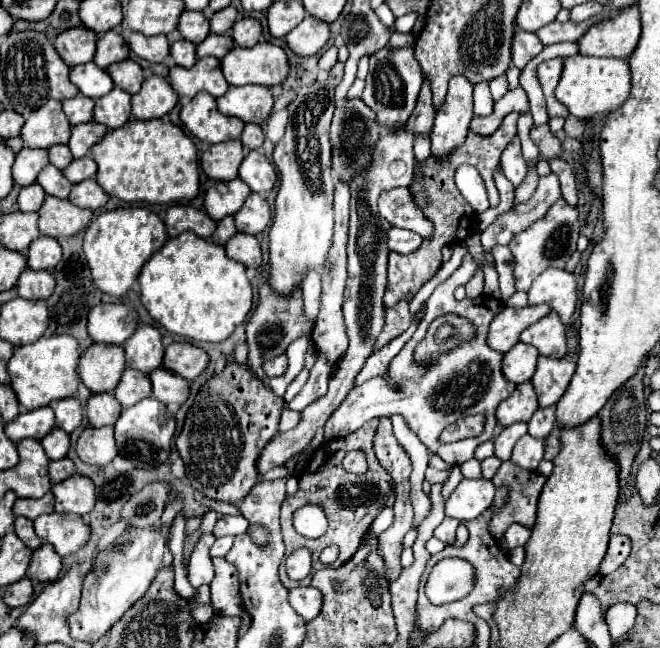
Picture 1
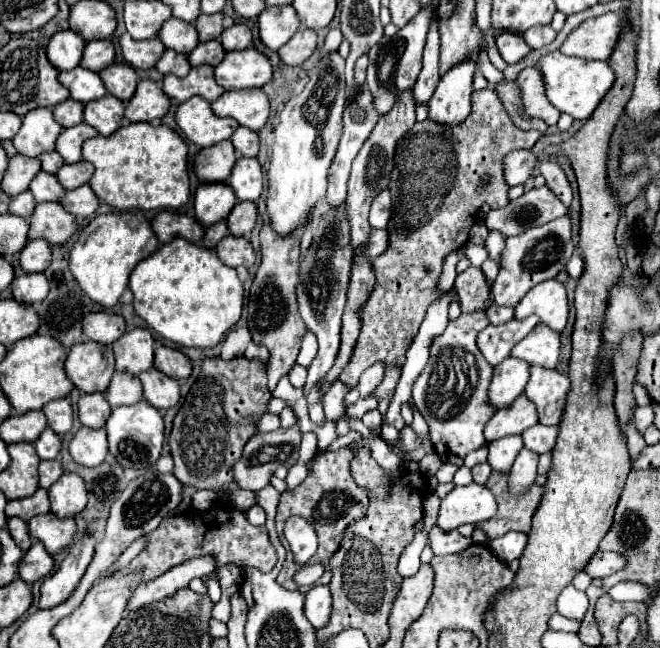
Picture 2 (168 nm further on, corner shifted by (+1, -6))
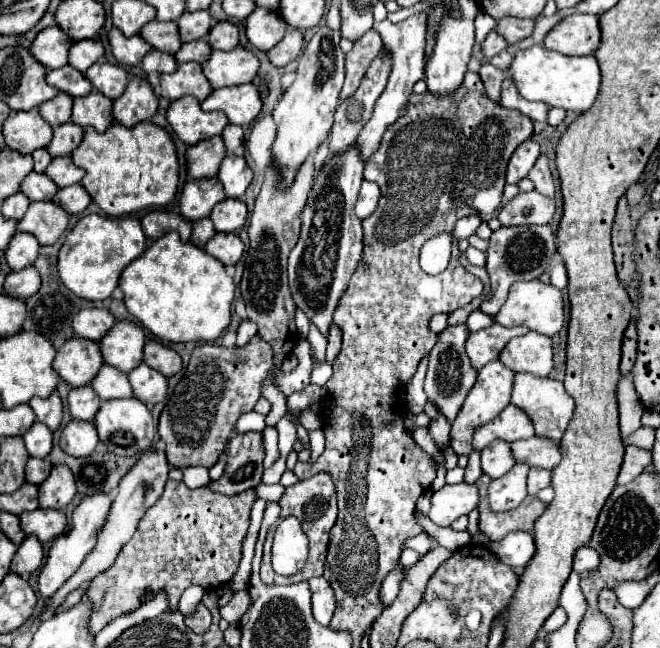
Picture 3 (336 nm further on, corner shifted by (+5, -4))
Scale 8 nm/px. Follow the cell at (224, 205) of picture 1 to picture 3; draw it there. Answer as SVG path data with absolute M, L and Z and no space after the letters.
M201 179L201 181L187 181L181 197L179 207L181 215L189 221L199 221L209 217L213 207L225 199L225 191L219 179Z

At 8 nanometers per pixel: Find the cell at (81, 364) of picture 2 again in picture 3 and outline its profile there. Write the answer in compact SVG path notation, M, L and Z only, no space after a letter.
M67 339L65 345L57 351L53 361L55 371L63 381L71 387L85 387L89 385L103 365L101 347L89 339Z

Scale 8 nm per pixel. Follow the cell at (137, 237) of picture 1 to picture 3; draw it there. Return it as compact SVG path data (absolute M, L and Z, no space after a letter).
M87 215L83 217L65 237L65 243L59 251L59 277L75 295L89 301L103 301L111 297L113 289L119 283L121 271L137 259L147 249L147 237L141 229L141 223L133 217L103 217Z

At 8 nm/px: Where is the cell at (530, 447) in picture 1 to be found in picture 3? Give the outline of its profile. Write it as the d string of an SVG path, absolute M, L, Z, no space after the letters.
M515 463L509 473L491 481L489 505L493 511L513 509L527 497L527 473L529 473L529 465Z

